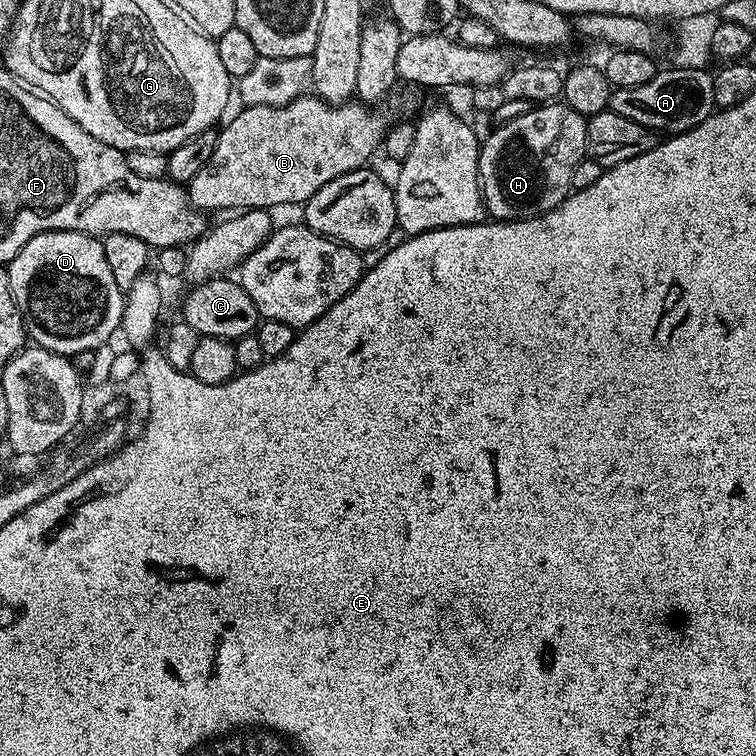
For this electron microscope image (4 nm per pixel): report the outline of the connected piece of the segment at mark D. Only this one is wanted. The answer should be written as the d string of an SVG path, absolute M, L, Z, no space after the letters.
M40 232L34 238L30 238L30 242L26 242L26 246L22 246L22 250L18 250L16 257L8 261L6 267L8 277L10 278L10 290L14 294L14 302L24 316L27 339L35 347L45 348L51 352L57 352L59 356L70 358L79 352L92 352L101 348L102 345L109 343L113 339L112 335L117 335L118 329L121 327L120 319L123 316L126 292L125 289L118 286L118 282L114 282L114 273L110 271L110 266L106 262L106 250L104 249L103 239L89 236L87 232Z

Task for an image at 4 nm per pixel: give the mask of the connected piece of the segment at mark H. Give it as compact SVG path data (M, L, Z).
M563 102L533 106L526 114L518 114L505 124L497 124L492 133L483 137L478 158L480 193L484 196L487 215L496 222L529 220L554 210L573 191L574 166L586 159L586 117L570 110Z

